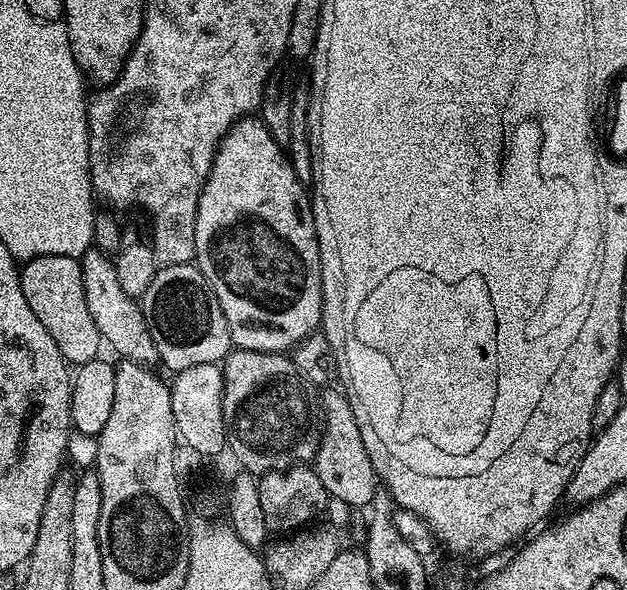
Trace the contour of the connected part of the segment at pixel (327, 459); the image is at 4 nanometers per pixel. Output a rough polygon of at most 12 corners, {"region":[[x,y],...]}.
{"region":[[343,391],[320,398],[312,467],[329,497],[369,507],[378,477]]}

